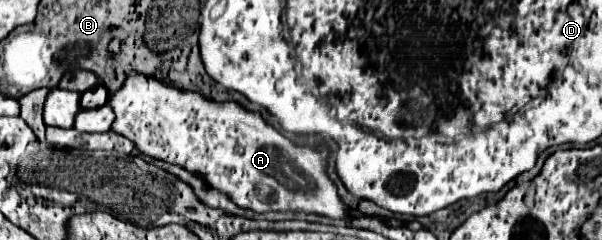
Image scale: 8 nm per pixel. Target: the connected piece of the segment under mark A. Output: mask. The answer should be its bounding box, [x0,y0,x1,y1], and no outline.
[108,74,348,218]

